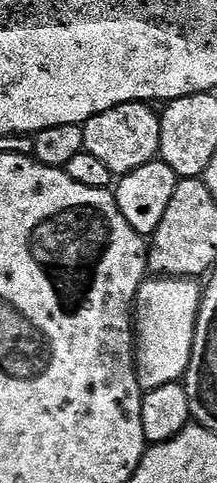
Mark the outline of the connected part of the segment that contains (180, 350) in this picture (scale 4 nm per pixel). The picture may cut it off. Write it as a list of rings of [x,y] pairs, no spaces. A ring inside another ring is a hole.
[[[152,276],[139,286],[133,306],[133,332],[135,334],[135,368],[139,387],[146,391],[165,387],[184,380],[189,359],[195,319],[199,314],[201,285],[189,277]]]

